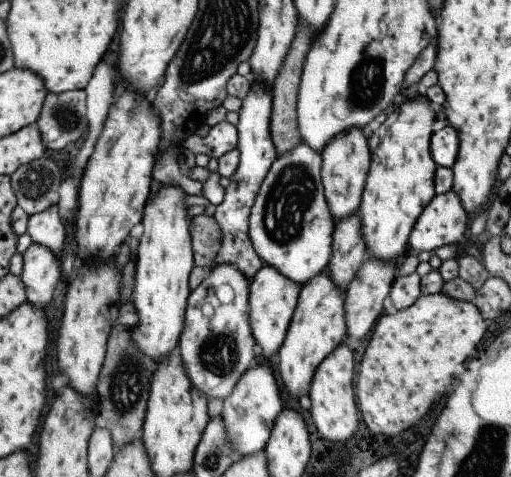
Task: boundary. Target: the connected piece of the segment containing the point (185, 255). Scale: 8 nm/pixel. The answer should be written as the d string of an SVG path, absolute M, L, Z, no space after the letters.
M162 183L161 185L156 193L145 200L143 206L140 221L143 231L138 238L134 286L132 290L133 300L131 302L139 318L139 325L132 327L132 340L147 357L152 359L153 363L164 360L167 354L175 351L177 348L178 337L180 336L184 322L186 299L190 292L190 289L187 287L187 278L189 277L191 268L194 266L190 235L188 232L188 225L191 218L187 216L186 210L188 207L183 204L183 199L187 195L177 185Z

